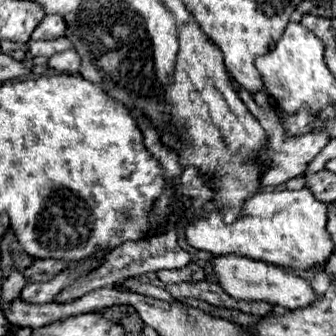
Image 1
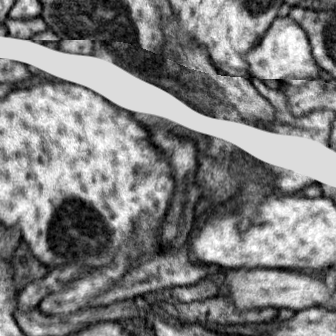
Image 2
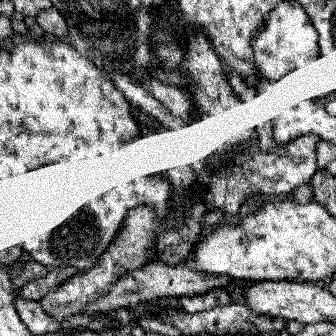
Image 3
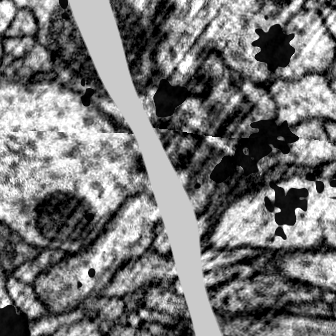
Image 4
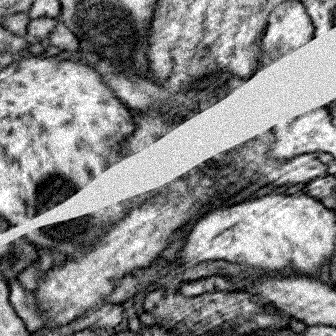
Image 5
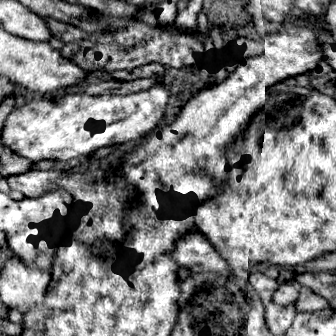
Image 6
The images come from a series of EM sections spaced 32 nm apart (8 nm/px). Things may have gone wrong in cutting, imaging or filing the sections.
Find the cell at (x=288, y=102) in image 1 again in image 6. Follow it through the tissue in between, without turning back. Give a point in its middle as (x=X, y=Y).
(x=18, y=287)

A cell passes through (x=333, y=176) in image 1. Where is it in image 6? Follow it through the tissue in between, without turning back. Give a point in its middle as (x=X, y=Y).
(x=11, y=164)

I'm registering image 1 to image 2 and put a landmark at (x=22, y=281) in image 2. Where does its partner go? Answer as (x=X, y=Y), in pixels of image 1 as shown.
(x=7, y=269)

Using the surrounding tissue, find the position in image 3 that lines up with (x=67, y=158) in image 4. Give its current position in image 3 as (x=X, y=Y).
(x=63, y=133)

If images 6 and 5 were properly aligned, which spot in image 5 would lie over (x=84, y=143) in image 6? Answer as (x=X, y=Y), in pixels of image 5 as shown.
(x=256, y=209)

